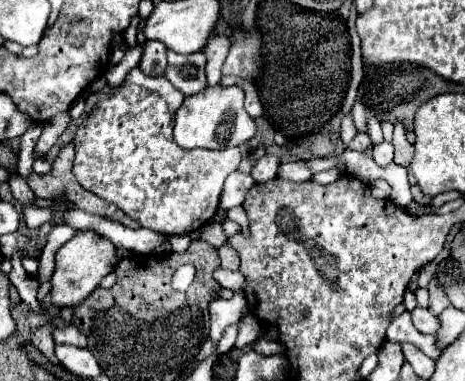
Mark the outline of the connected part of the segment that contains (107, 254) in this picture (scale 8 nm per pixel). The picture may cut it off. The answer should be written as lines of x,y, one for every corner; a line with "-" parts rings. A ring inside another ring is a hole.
91,229
77,231
59,251
55,253
55,271
51,277
51,301
57,307
75,307
87,299
99,285
99,281
111,273
119,263
117,247

